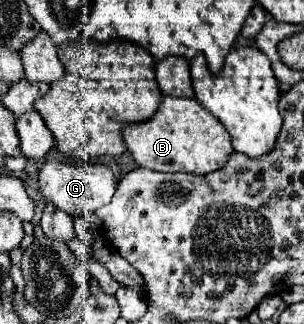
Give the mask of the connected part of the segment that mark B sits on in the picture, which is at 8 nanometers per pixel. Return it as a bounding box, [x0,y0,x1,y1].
[122,96,232,174]

